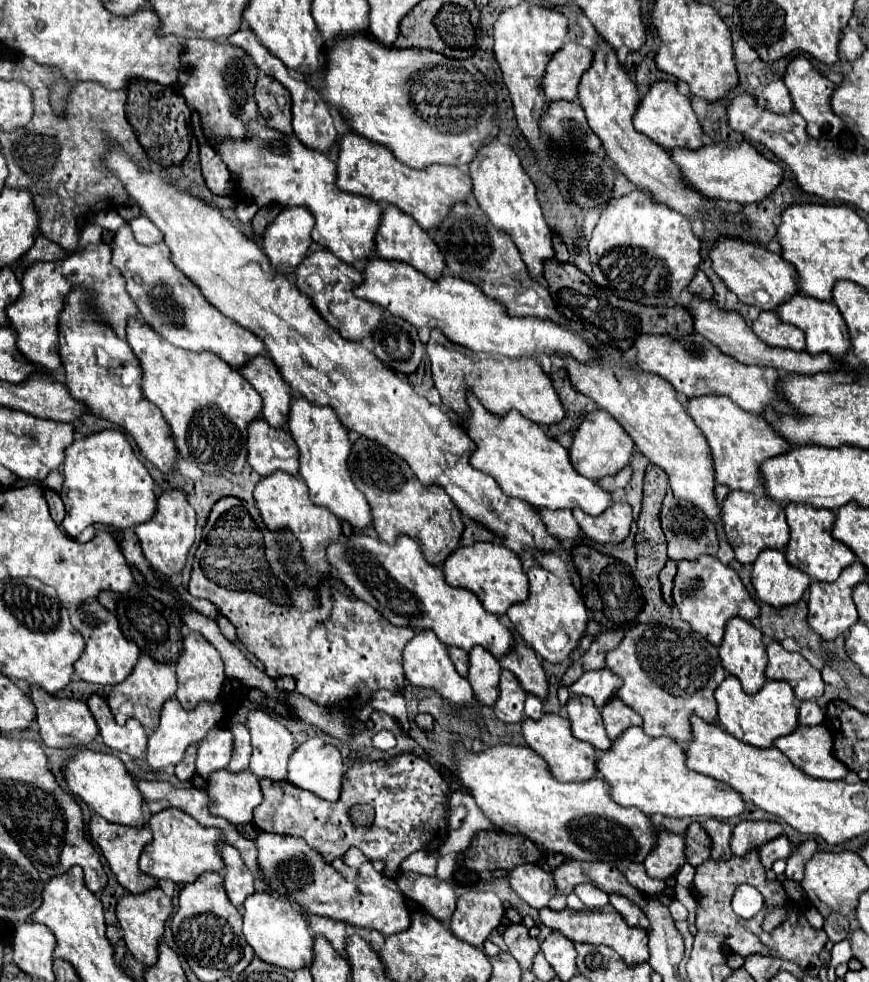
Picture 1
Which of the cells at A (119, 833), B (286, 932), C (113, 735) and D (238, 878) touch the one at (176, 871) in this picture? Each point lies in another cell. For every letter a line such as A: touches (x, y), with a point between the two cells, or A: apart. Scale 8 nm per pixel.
A: touches (141, 853)
B: apart
C: apart
D: touches (220, 856)

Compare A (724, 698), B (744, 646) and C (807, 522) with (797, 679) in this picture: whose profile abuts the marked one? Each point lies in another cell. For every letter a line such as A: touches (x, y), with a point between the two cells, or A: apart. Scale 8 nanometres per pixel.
A: touches (789, 686)
B: touches (767, 662)
C: apart

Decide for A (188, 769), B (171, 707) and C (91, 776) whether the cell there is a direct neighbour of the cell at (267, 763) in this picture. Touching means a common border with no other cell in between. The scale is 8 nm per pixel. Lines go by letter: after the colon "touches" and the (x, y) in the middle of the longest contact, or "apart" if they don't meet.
A: apart
B: apart
C: apart

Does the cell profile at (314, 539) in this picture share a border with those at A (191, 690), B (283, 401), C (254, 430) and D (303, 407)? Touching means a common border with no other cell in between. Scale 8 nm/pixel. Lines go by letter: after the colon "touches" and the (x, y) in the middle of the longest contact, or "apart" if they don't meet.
A: apart
B: apart
C: touches (280, 470)
D: touches (315, 502)

